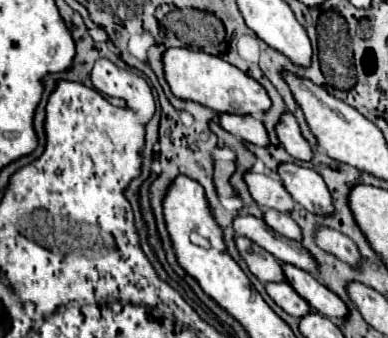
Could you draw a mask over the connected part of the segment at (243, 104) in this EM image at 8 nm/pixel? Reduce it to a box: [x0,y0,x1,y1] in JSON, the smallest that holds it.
[163,47,271,115]

